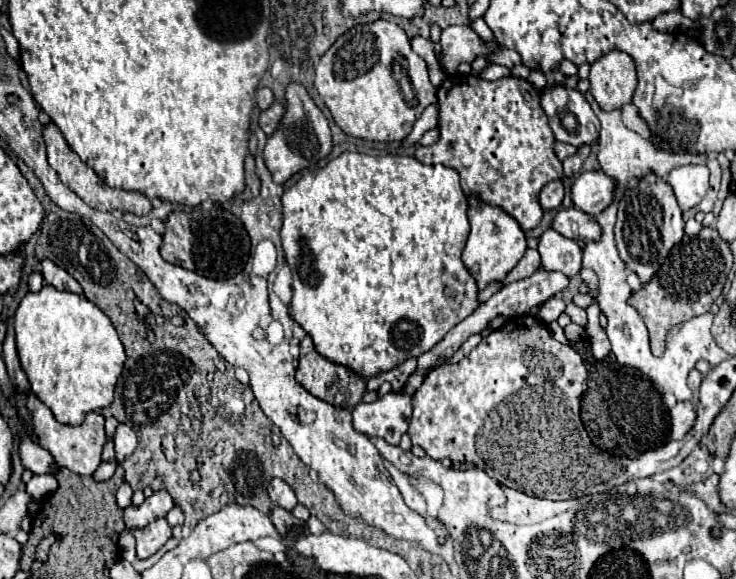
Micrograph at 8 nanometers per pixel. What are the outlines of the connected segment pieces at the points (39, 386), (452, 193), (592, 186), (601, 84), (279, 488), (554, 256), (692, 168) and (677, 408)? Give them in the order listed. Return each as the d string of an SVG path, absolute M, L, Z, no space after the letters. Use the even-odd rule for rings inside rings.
M45 284L41 292L29 292L21 300L13 324L21 368L29 378L33 394L51 408L57 422L79 426L89 412L113 402L125 350L111 320L93 302Z
M343 152L339 158L331 160L325 168L315 171L305 170L299 182L289 188L283 198L283 228L281 228L281 246L285 252L285 260L293 274L293 300L291 300L291 318L301 324L301 328L313 338L315 350L327 360L341 364L365 380L375 376L377 372L393 370L403 364L407 358L417 358L423 352L429 352L443 336L461 320L465 320L471 312L477 310L479 288L475 278L467 272L461 252L465 248L469 236L469 220L467 220L467 200L459 184L459 174L453 168L443 164L423 164L411 156L367 156L357 152ZM451 292L455 292L455 300L451 300Z
M583 172L575 178L571 198L579 210L591 216L599 216L599 212L603 212L613 202L615 188L615 180L611 180L611 176L605 172Z
M609 52L591 64L591 94L603 110L629 104L637 88L637 68L629 54Z
M273 478L269 482L269 496L271 496L271 502L285 508L285 510L293 510L297 506L297 498L295 498L295 492L291 490L291 486L281 480L281 478Z
M553 228L543 232L537 250L545 270L563 272L569 278L581 270L581 246L575 240L561 236Z
M695 164L675 168L669 172L667 182L677 196L681 210L687 212L689 208L697 206L703 200L703 196L707 194L707 190L709 190L709 168L707 166L695 166Z
M687 400L687 402L677 402L671 408L671 440L679 440L683 438L689 430L691 424L695 424L695 408L697 402Z

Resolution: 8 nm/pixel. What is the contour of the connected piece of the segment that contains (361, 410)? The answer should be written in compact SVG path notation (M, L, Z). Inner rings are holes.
M389 392L371 404L357 404L351 412L353 428L365 436L379 436L399 444L411 420L411 396Z

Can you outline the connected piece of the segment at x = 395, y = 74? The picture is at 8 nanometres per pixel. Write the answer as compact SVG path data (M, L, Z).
M387 20L355 26L337 38L315 68L315 86L335 124L345 134L371 142L403 140L421 112L437 102L425 60L411 50L407 34Z

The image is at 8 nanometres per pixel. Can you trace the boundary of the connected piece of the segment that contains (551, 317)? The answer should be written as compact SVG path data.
M551 298L545 302L545 306L539 312L539 320L543 320L545 324L551 324L559 318L559 314L565 310L565 302L559 298Z

